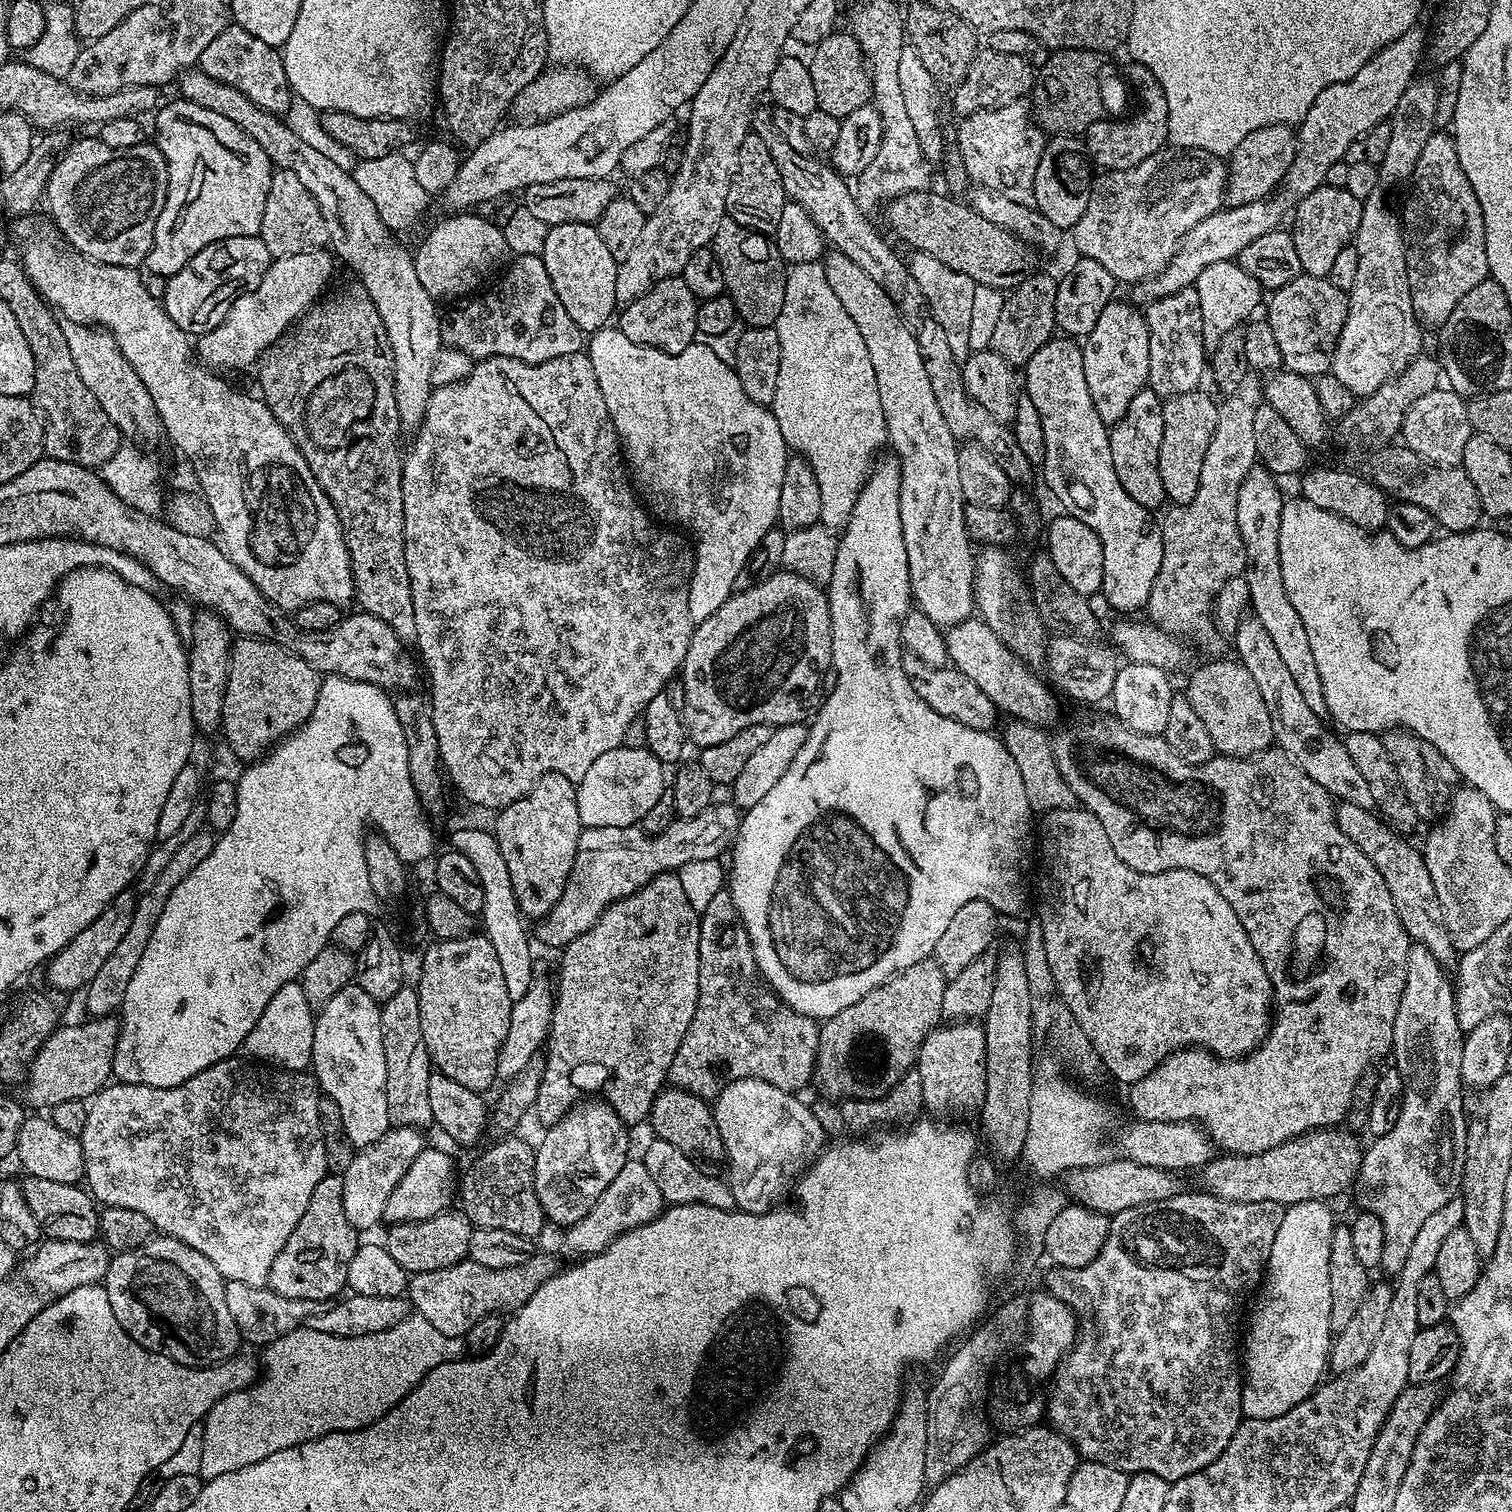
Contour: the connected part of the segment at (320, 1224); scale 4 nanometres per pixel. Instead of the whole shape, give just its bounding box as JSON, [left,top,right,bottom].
[268,1192,360,1301]

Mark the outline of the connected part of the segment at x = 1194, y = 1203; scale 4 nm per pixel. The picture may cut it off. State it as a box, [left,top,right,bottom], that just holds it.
[1046,1190,1285,1482]

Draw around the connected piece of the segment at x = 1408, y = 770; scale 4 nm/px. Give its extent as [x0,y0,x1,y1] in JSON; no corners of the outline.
[1383,730,1458,821]

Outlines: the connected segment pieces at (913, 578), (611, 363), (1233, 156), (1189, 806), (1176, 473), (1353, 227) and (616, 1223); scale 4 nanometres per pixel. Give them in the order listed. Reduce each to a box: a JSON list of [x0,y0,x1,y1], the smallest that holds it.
[[822,250,976,630],[586,326,790,625],[1226,124,1298,207],[1052,710,1410,1156],[1158,390,1218,505],[1290,183,1363,277],[564,1158,666,1254]]

